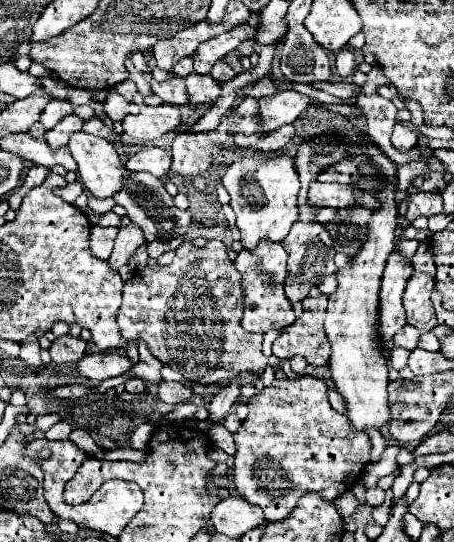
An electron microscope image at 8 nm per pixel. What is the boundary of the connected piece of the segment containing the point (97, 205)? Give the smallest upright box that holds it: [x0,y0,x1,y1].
[91,197,115,213]

